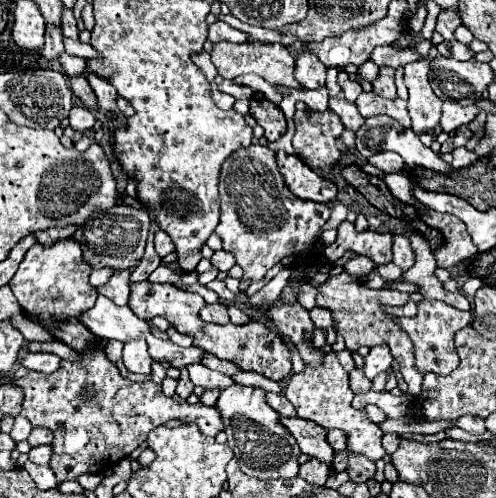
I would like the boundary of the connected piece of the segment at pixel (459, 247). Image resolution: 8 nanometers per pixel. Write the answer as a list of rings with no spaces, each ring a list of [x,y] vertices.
[[[414,198],[414,206],[416,206],[416,214],[420,214],[420,218],[428,222],[428,226],[444,234],[444,246],[440,246],[440,250],[434,252],[438,268],[454,268],[462,262],[476,258],[478,248],[466,234],[466,226],[464,222],[460,222],[460,218],[452,214],[436,214],[434,210],[428,210],[428,206],[424,206],[422,202],[416,202],[416,198]]]

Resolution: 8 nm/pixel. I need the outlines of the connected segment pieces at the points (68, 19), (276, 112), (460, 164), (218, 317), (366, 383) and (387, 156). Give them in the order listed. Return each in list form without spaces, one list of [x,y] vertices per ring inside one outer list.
[[[64,10],[64,12],[62,12],[62,34],[64,34],[66,38],[80,40],[78,28],[76,28],[76,20],[72,18],[72,10]]]
[[[252,98],[250,100],[250,114],[264,128],[264,136],[270,142],[278,140],[286,132],[286,118],[284,118],[282,110],[274,102],[270,102],[266,98],[262,98],[262,100]]]
[[[465,147],[456,148],[452,152],[452,156],[452,167],[455,169],[468,167],[478,160],[478,156],[474,152],[468,151]]]
[[[206,304],[200,310],[200,318],[206,322],[214,322],[214,324],[228,324],[230,322],[228,306],[226,304]]]
[[[352,370],[350,372],[350,388],[354,390],[354,394],[364,394],[372,388],[372,382],[364,376],[362,370]]]
[[[396,152],[374,154],[372,158],[368,158],[368,162],[372,166],[376,166],[378,170],[382,170],[382,172],[402,172],[404,170],[404,160]]]

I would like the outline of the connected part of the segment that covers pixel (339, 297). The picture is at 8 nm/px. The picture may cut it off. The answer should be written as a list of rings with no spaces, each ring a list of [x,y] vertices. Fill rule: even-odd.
[[[342,272],[338,276],[330,276],[322,286],[318,286],[318,298],[316,304],[330,308],[332,310],[332,318],[340,330],[340,334],[346,340],[346,348],[350,350],[358,350],[360,346],[376,346],[376,344],[388,344],[392,350],[392,356],[398,358],[400,364],[404,364],[404,372],[402,378],[408,384],[408,396],[412,396],[410,400],[420,398],[420,390],[422,390],[422,374],[414,368],[414,352],[412,352],[412,342],[410,338],[390,320],[392,316],[386,314],[380,304],[390,304],[390,306],[402,306],[408,302],[408,294],[406,292],[398,292],[392,288],[386,290],[370,290],[364,286],[362,280]]]

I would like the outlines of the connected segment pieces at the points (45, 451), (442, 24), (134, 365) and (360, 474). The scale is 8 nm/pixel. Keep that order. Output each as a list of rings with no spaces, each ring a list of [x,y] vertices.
[[[48,444],[48,446],[36,446],[36,448],[32,448],[32,450],[28,452],[28,456],[30,456],[30,460],[32,460],[34,464],[48,466],[48,462],[50,462],[50,458],[52,458],[52,446],[50,446],[50,444]]]
[[[442,10],[436,22],[436,30],[444,36],[444,40],[454,40],[454,30],[460,26],[460,16],[454,10]]]
[[[132,340],[124,344],[124,366],[128,372],[150,374],[152,358],[148,354],[148,344],[144,340]]]
[[[352,454],[346,470],[350,474],[350,480],[354,480],[354,482],[366,482],[368,478],[374,476],[376,466],[368,458],[364,458],[360,454]]]

